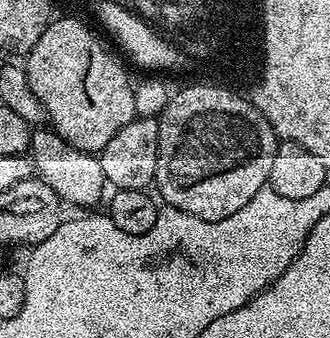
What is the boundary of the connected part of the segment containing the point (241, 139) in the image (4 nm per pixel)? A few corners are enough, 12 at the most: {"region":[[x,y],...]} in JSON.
{"region":[[207,81],[158,117],[155,190],[222,221],[268,183],[278,136]]}

